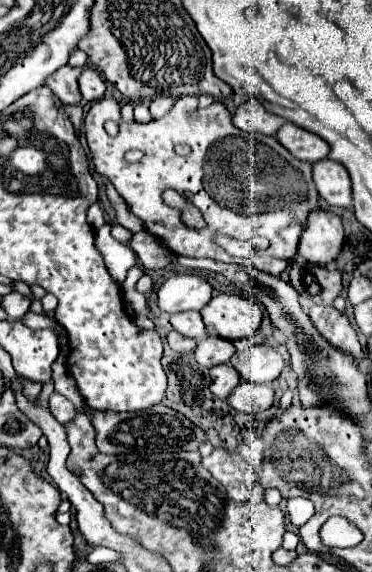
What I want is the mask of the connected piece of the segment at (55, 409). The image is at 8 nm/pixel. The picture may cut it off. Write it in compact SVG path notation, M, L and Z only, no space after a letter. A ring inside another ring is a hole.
M52 392L50 394L50 412L54 414L54 418L58 420L58 422L68 422L68 420L72 420L74 416L76 416L76 410L74 410L74 404L70 402L70 400L66 400L62 394L58 394L58 392Z

